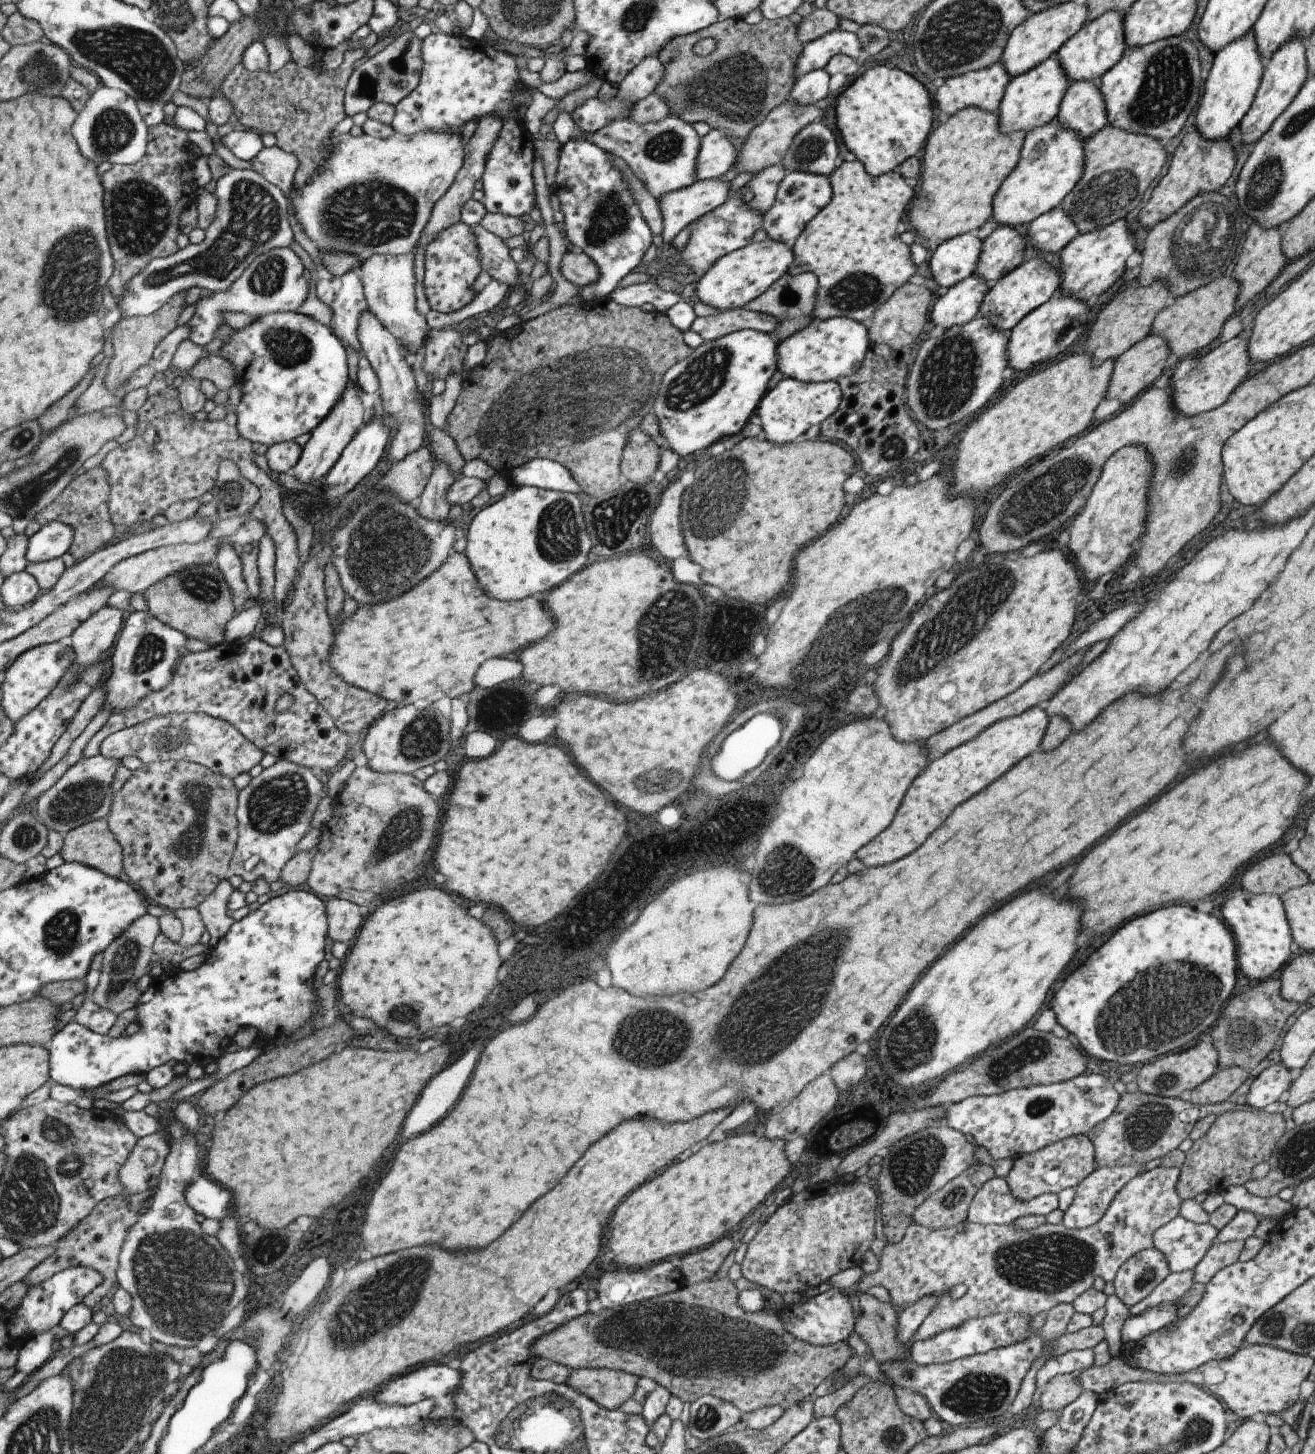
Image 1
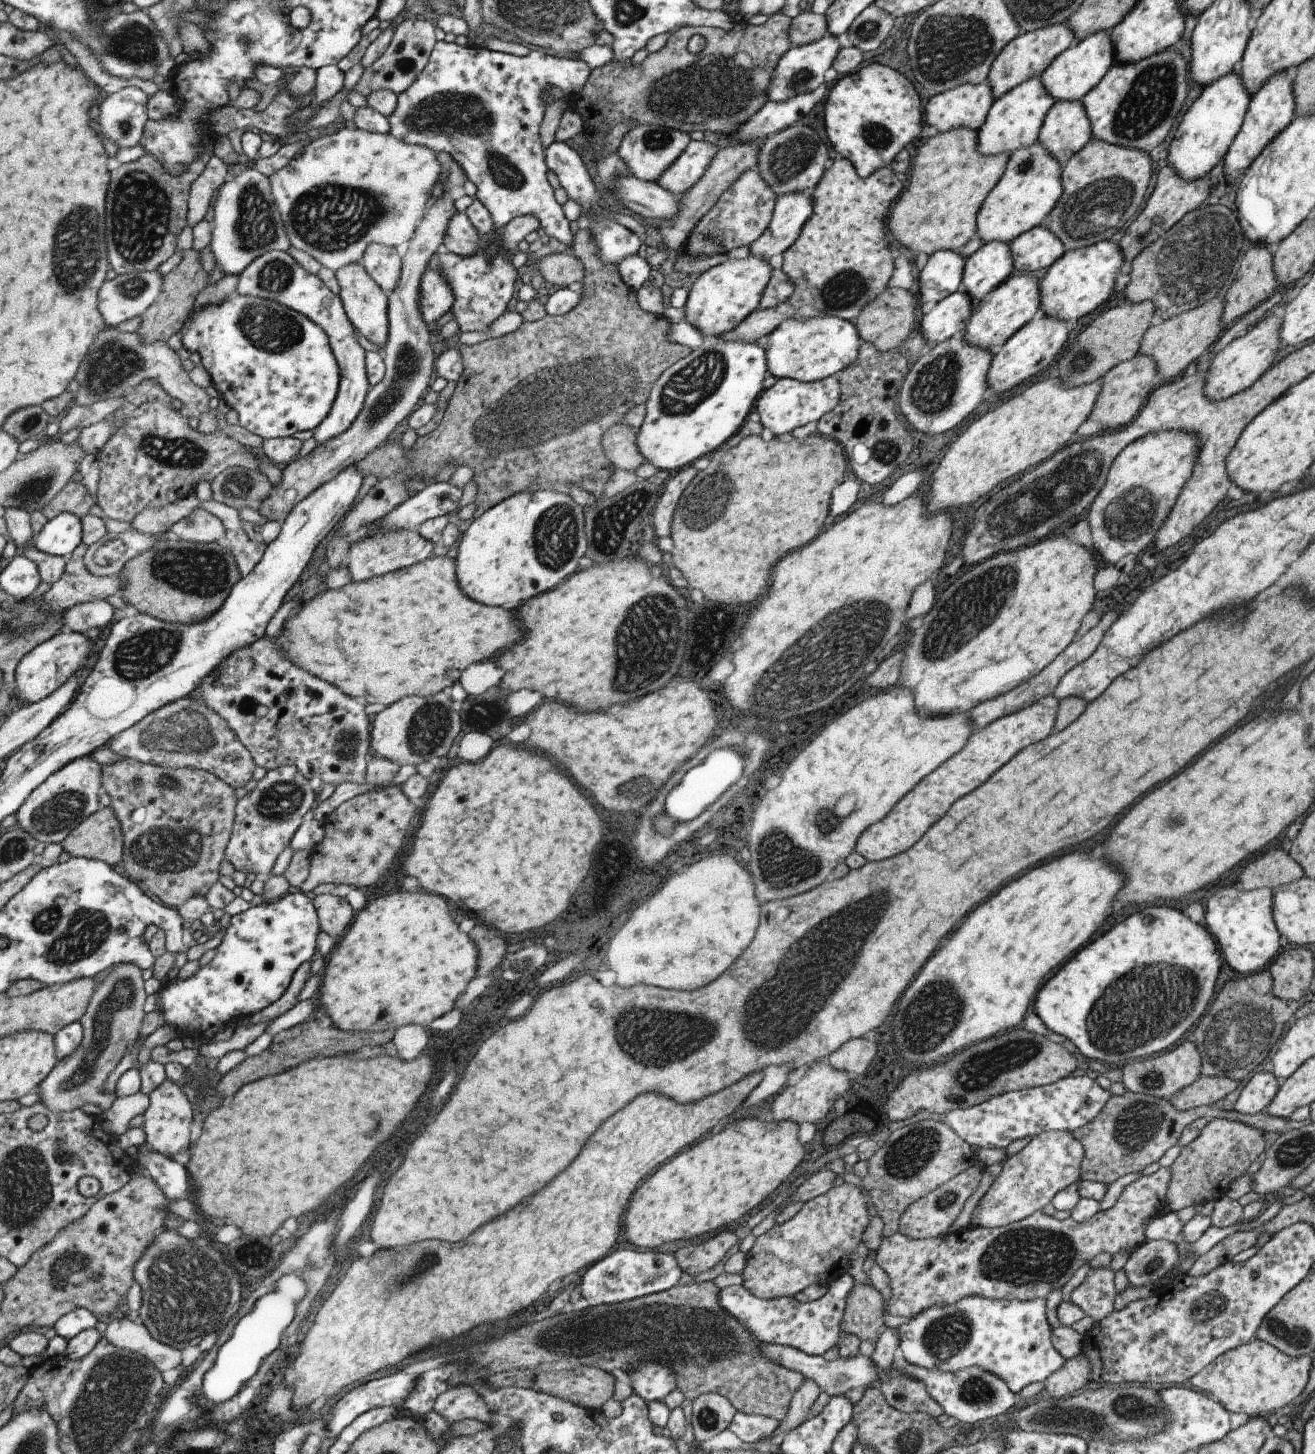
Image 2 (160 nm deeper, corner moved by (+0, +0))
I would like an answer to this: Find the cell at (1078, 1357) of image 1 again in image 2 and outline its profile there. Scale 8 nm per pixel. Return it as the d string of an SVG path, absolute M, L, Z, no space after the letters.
M965 1296L955 1304L945 1308L927 1308L925 1312L913 1316L899 1326L899 1346L905 1361L920 1368L937 1368L942 1372L954 1372L977 1366L991 1374L1005 1379L1011 1393L1019 1391L1031 1383L1041 1383L1049 1374L1057 1371L1065 1364L1053 1349L1050 1342L1050 1326L1045 1317L1045 1299L1027 1300L989 1300L981 1296Z

